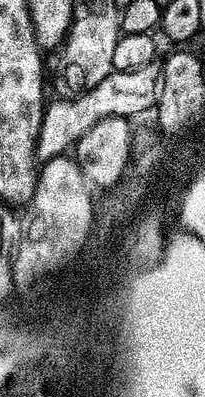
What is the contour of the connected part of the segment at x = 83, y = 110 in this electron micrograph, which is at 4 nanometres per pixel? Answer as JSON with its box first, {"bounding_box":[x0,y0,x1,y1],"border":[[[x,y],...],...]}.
{"bounding_box":[38,65,160,162],"border":[[[153,65],[134,72],[113,72],[110,78],[96,86],[94,90],[79,95],[78,100],[52,101],[45,107],[43,124],[38,138],[39,161],[47,162],[69,153],[79,141],[104,119],[133,119],[159,104],[160,80],[154,76]]]}

